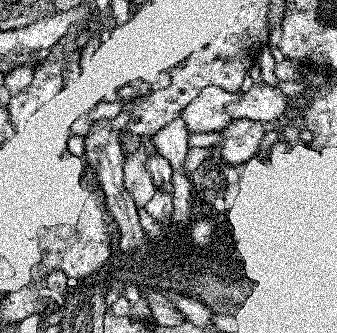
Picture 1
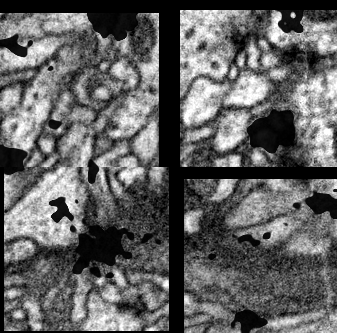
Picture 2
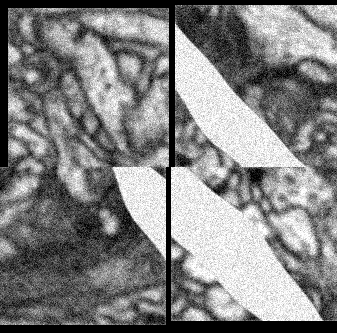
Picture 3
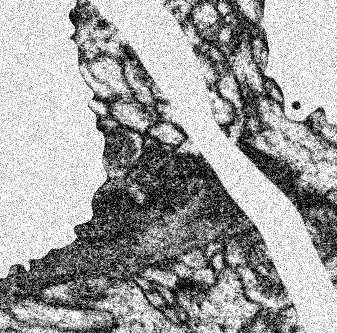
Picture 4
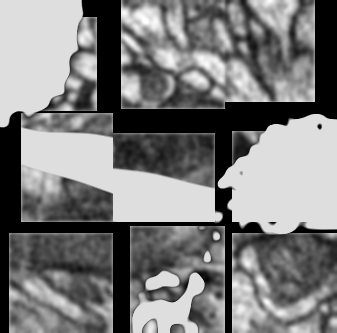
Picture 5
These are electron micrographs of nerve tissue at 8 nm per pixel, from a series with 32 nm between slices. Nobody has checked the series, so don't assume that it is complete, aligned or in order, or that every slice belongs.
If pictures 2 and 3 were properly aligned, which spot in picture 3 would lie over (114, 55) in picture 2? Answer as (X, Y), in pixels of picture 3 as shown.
(17, 40)

